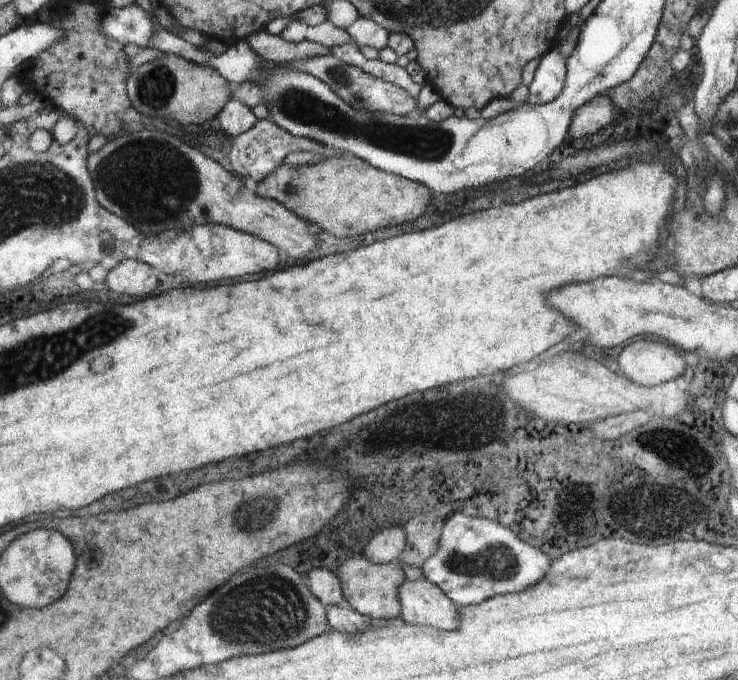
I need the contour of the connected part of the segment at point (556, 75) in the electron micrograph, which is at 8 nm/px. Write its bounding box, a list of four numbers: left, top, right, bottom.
[523,48,565,105]

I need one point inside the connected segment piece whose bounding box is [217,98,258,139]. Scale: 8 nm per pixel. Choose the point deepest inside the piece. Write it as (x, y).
(237, 118)

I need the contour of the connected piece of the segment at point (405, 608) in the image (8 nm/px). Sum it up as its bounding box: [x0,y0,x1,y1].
[400,579,459,631]

